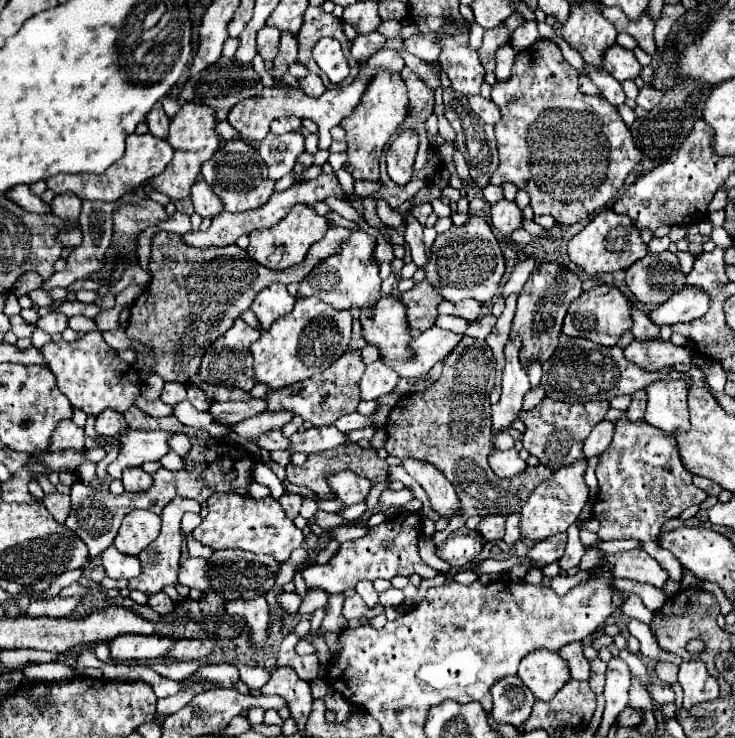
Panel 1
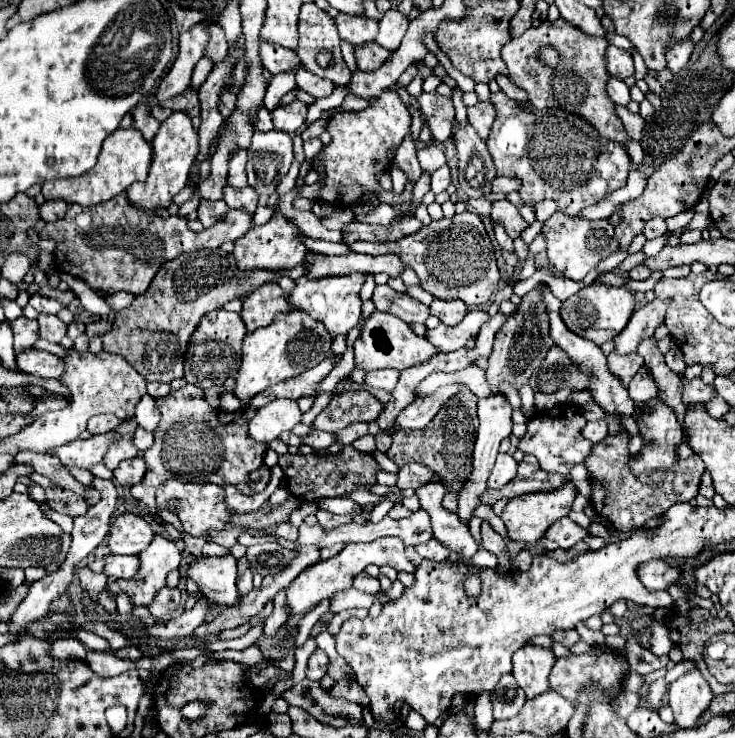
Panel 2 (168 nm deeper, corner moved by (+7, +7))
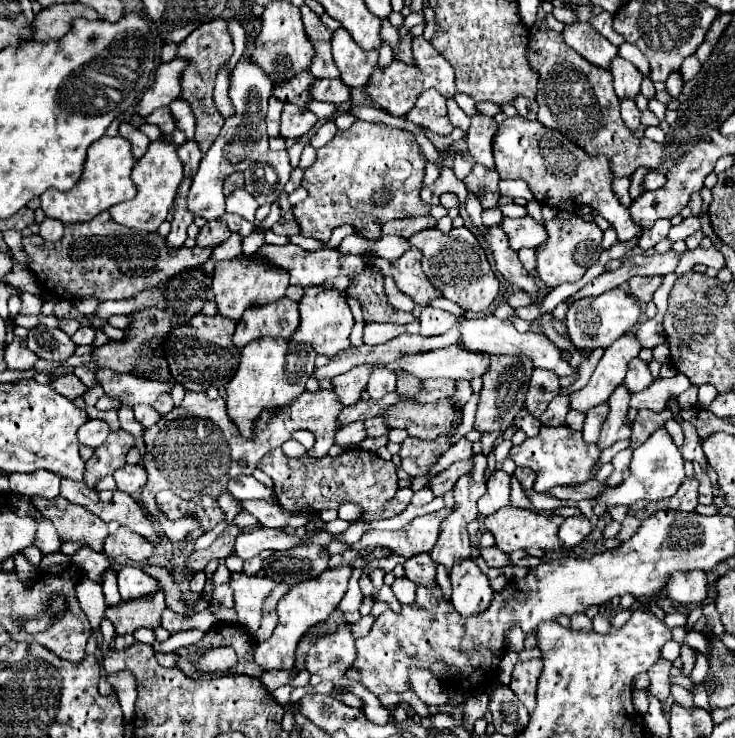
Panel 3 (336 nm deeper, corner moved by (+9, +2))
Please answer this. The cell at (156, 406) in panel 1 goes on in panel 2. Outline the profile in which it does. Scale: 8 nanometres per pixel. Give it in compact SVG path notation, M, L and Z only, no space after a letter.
M184 385L182 389L170 393L164 399L156 399L156 405L160 407L162 421L154 433L154 445L146 449L144 461L146 461L146 475L140 483L136 483L130 493L136 501L142 501L148 511L154 515L158 513L154 493L156 487L168 479L174 479L176 475L166 467L164 457L184 457L182 463L178 463L182 469L180 479L194 481L200 485L212 483L212 485L224 485L232 483L244 493L252 493L250 487L246 487L248 473L256 471L264 463L264 455L268 449L276 451L278 455L286 453L286 445L280 439L274 439L272 443L256 443L248 433L248 423L254 417L254 407L244 407L238 411L222 411L212 407L206 397L204 389L196 385Z

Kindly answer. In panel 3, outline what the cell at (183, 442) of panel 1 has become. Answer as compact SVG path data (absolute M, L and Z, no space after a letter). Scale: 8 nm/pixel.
M140 404L140 406L134 406L132 408L134 410L134 416L136 416L136 420L142 424L142 426L146 426L146 428L150 428L150 426L154 426L162 416L152 408L152 406L148 406L148 404Z

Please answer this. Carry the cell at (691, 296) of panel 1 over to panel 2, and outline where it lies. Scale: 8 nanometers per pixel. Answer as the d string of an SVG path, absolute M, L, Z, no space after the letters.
M654 299L652 303L640 307L628 321L626 329L614 339L614 351L620 355L634 353L638 343L650 339L654 335L654 329L664 321L666 307L668 303L662 299Z

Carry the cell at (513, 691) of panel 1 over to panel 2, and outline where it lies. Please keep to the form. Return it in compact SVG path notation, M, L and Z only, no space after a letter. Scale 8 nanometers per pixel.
M508 673L504 675L498 685L494 687L492 695L492 709L494 709L494 719L512 719L520 713L526 697L522 689L516 685L514 677Z

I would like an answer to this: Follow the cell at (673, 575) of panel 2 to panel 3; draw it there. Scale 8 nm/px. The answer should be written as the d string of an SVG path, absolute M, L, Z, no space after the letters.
M702 570L692 572L674 572L666 584L664 590L670 600L680 604L700 604L706 600L706 574Z

